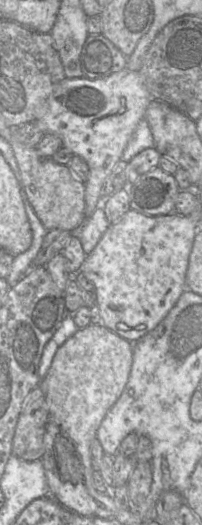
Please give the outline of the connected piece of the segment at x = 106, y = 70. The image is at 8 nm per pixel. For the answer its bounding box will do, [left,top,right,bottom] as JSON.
[80,33,128,78]

